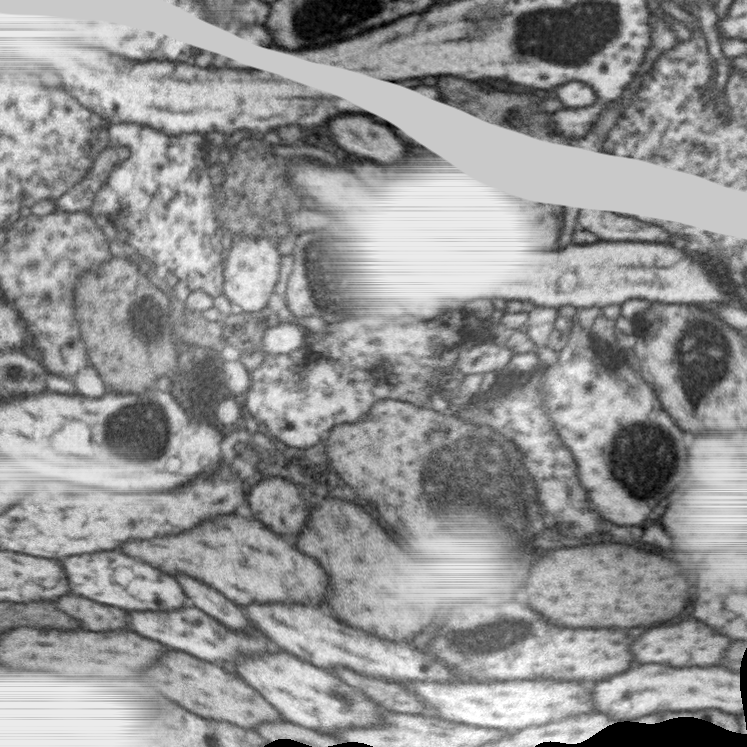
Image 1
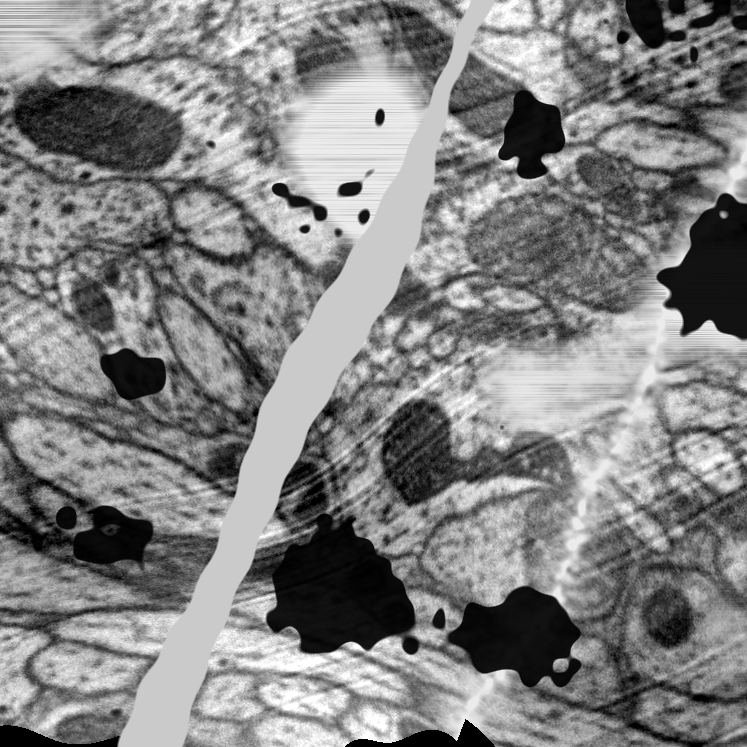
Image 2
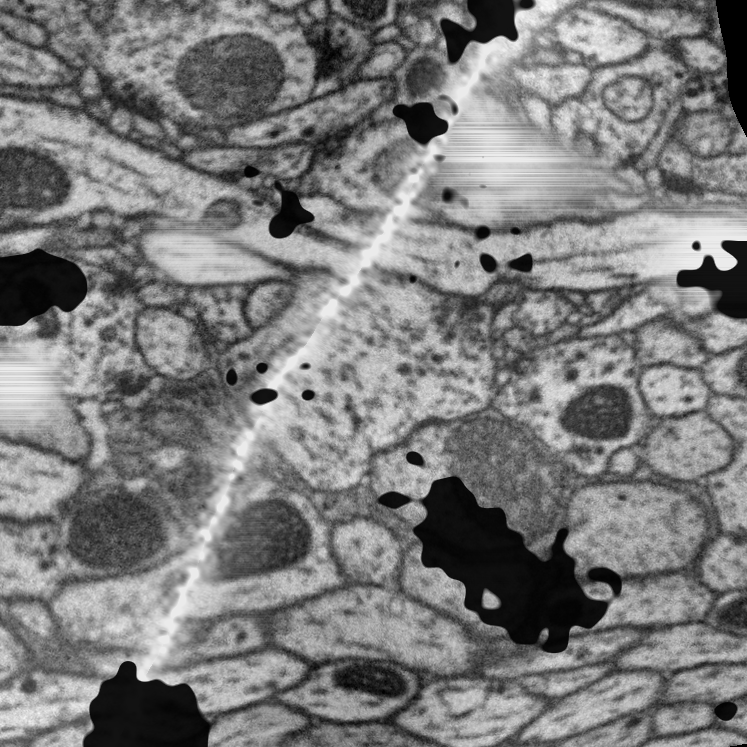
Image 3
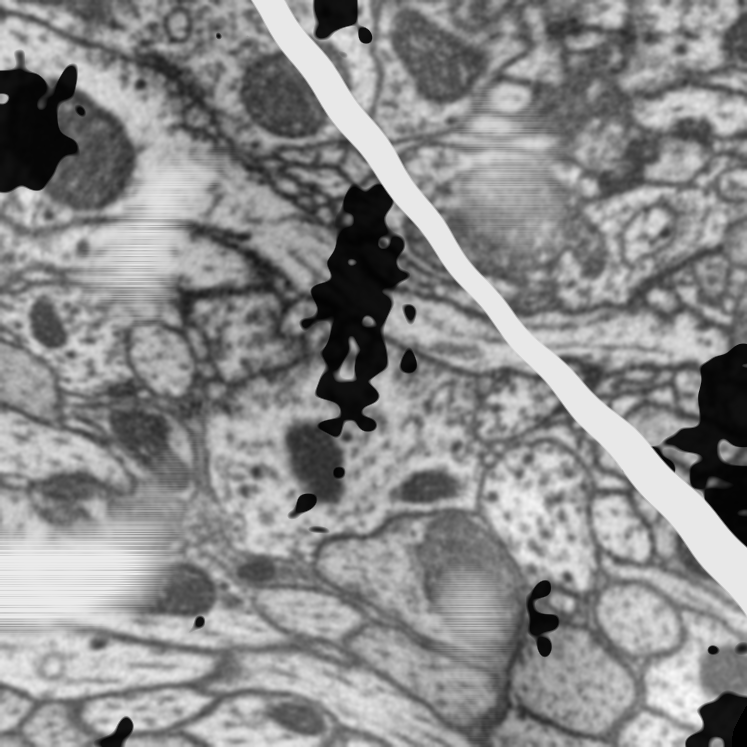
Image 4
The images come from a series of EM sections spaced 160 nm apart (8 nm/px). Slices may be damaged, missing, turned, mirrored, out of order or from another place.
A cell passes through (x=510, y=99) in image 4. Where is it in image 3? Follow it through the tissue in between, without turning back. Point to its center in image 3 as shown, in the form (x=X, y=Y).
(x=385, y=58)

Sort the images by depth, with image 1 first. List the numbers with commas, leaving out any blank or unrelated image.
1, 3, 4, 2

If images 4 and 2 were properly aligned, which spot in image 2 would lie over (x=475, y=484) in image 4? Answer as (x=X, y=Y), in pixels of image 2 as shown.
(x=562, y=452)

